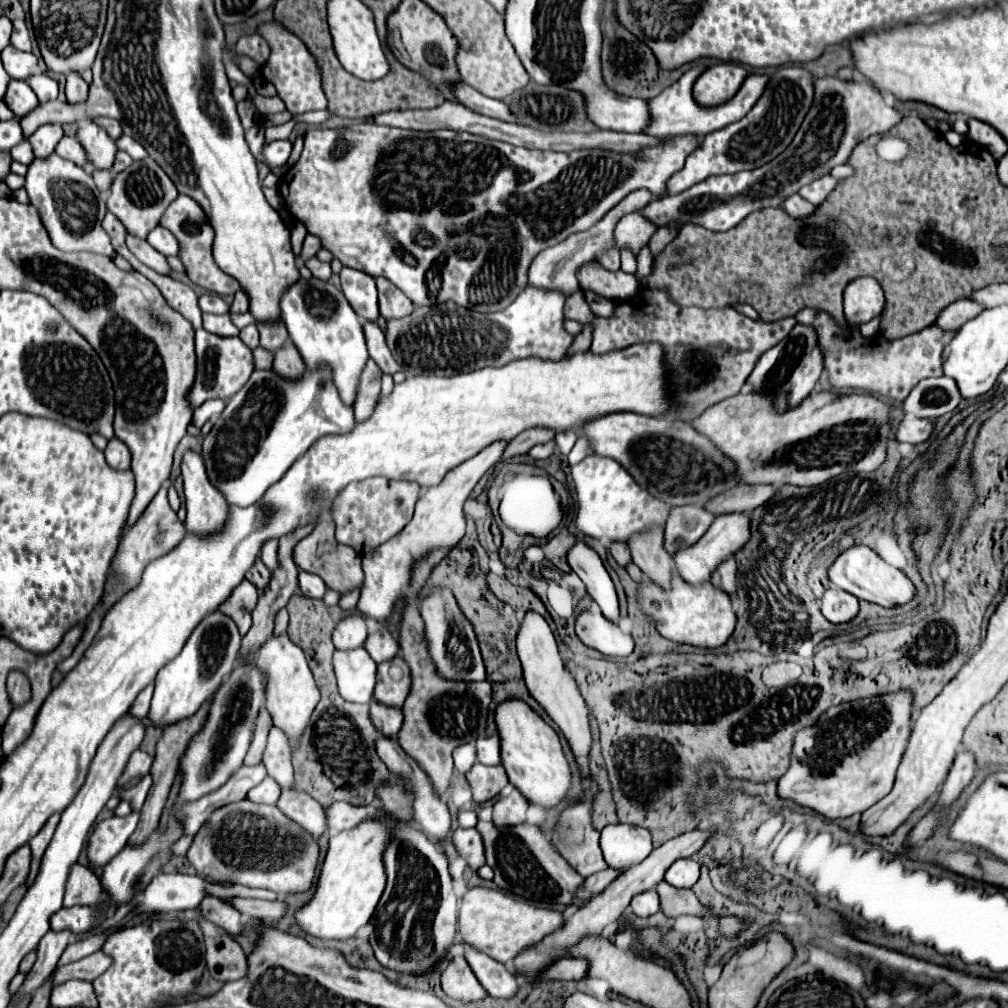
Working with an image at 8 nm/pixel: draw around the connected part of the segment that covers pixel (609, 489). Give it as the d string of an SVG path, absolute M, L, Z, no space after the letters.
M591 455L571 467L571 477L579 497L579 517L575 527L581 533L601 541L629 541L633 533L641 533L641 529L649 529L649 525L665 527L671 505L645 493L645 489L641 489L615 459Z

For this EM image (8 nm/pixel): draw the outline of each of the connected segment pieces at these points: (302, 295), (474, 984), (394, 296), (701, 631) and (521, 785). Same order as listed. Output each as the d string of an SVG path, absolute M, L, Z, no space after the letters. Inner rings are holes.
M315 277L311 281L301 279L283 295L281 311L289 339L301 353L307 369L321 369L321 365L325 365L331 371L333 385L341 401L353 407L359 391L359 377L369 361L369 353L361 329L361 319L351 309L343 293L329 281L319 281Z
M461 955L453 957L453 961L449 961L449 965L445 965L443 975L441 975L441 985L449 997L461 999L465 1003L481 1001L483 997L487 997L485 989L481 987L481 983L475 977L475 973L469 969L469 963Z
M377 277L375 283L377 283L377 291L379 291L379 311L385 321L401 319L401 317L407 317L409 313L413 313L413 309L415 309L413 303L391 281L387 281L385 277Z
M673 575L671 591L661 591L657 585L651 585L649 581L645 581L643 587L639 587L639 593L641 593L639 601L643 609L655 619L657 631L669 641L687 643L703 649L715 649L715 647L721 647L735 629L737 617L731 609L729 595L721 593L711 583L689 585L677 575ZM655 607L657 607L657 613L655 613Z
M503 701L495 709L495 723L501 735L501 763L509 781L525 795L527 801L555 807L571 787L569 763L563 755L559 735L549 727L525 701Z

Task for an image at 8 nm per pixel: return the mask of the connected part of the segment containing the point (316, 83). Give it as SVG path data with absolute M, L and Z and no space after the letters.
M265 23L259 27L259 33L271 45L271 57L261 67L261 73L269 83L275 85L277 95L283 99L285 107L293 115L321 109L321 69L317 65L315 57L309 53L307 45L279 23Z

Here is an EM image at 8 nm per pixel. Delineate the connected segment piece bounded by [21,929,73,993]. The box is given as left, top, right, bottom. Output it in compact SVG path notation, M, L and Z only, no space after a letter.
M63 929L61 933L45 933L45 937L37 945L37 961L29 971L25 983L21 985L21 993L33 993L53 973L61 953L69 945L69 939L73 939L73 933L69 933L69 929Z

